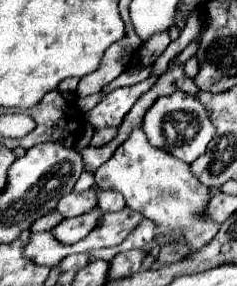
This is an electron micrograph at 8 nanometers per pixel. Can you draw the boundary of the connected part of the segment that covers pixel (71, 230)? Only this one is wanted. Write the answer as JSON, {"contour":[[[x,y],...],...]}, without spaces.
{"contour":[[[95,209],[95,211],[89,211],[87,215],[81,215],[81,217],[63,219],[55,229],[51,229],[51,235],[61,245],[73,245],[73,243],[77,243],[79,239],[87,237],[93,231],[93,227],[97,225],[99,215],[101,215],[101,211]]]}

